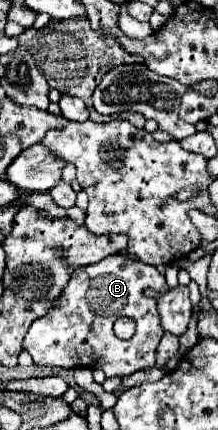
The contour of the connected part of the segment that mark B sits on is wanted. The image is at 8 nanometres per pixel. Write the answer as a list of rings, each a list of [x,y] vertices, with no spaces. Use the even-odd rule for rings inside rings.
[[[109,255],[109,261],[75,267],[53,307],[31,323],[23,347],[37,365],[101,369],[107,377],[127,377],[135,371],[155,367],[155,351],[163,329],[155,299],[147,297],[145,291],[161,291],[165,285],[165,277],[155,267],[131,255]],[[119,317],[131,317],[137,323],[137,331],[129,341],[113,333],[113,323]]]

